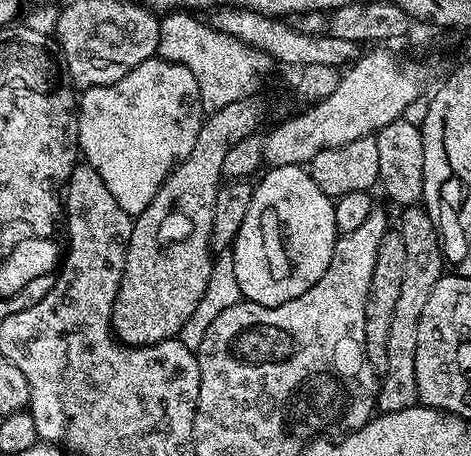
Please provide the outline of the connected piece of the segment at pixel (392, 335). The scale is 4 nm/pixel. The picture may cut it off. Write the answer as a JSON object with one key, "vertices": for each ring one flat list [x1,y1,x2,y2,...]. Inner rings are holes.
{"vertices":[[405,206,400,212,399,231,407,250,407,266,403,266,403,286,399,290,399,298,391,314,391,327,387,333,387,370,379,376,378,413,407,410,418,403,415,346,419,346,419,318,423,314,423,306,427,306,427,298,431,298,435,282,439,282,443,275,441,238,432,215,421,206]]}

